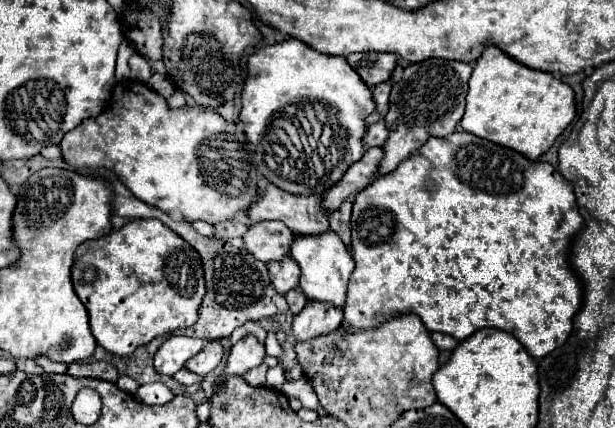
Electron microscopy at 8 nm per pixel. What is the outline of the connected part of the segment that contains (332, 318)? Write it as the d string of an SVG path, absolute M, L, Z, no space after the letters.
M307 302L307 306L293 320L293 336L297 342L307 342L339 328L343 308L325 302Z

